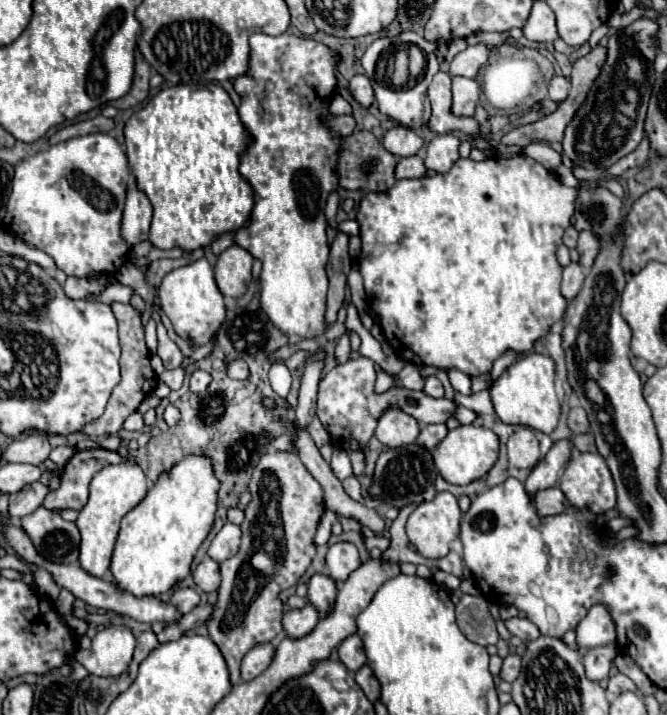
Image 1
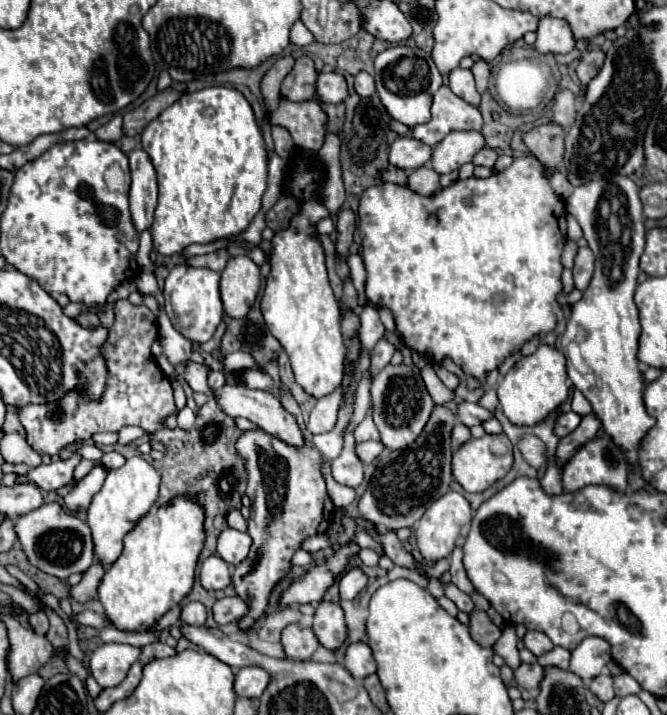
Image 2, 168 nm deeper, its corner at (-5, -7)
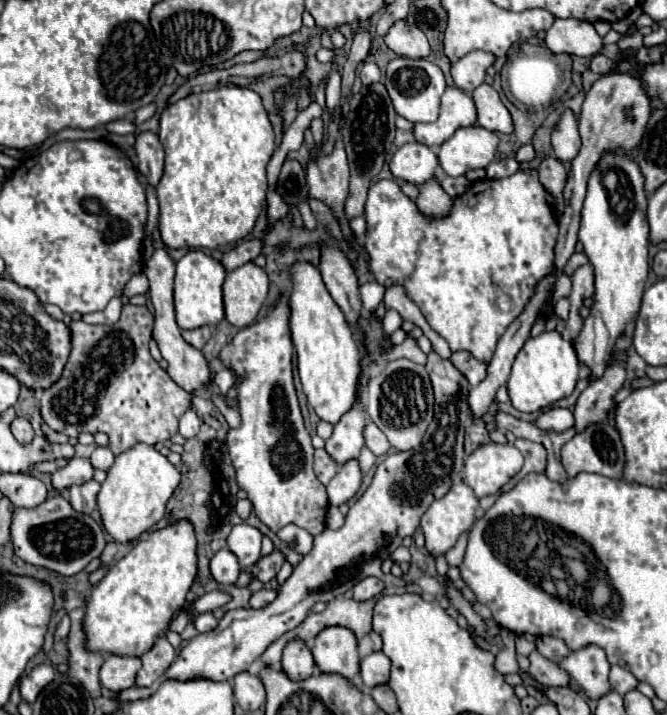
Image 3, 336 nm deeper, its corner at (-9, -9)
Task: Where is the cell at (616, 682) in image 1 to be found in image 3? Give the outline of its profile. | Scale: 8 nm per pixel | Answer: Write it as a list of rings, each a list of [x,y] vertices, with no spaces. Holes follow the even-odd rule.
[[[617,664],[611,666],[609,682],[611,682],[611,688],[613,688],[615,692],[619,692],[621,696],[623,696],[625,692],[629,692],[629,690],[633,690],[633,688],[637,686],[637,678],[635,678],[627,668],[617,666]]]

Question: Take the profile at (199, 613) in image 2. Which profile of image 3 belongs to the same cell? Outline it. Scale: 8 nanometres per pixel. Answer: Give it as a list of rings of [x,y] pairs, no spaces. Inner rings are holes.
[[[205,612],[205,614],[199,614],[199,616],[193,620],[193,624],[195,624],[195,628],[197,628],[199,632],[211,632],[219,622],[217,622],[217,618],[215,618],[211,612]]]

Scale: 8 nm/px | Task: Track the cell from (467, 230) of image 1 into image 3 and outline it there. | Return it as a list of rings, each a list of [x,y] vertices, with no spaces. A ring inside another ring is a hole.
[[[519,170],[499,180],[481,180],[457,196],[453,216],[449,220],[425,220],[411,198],[407,198],[395,180],[377,180],[369,188],[365,202],[367,238],[365,250],[371,256],[371,272],[383,286],[405,286],[411,300],[421,308],[425,320],[439,332],[451,350],[469,350],[475,358],[489,362],[495,344],[505,328],[525,308],[525,300],[533,294],[533,284],[553,268],[553,248],[557,244],[559,226],[547,204],[547,192],[539,182],[537,170]],[[507,294],[513,300],[509,312],[501,312],[497,298]]]

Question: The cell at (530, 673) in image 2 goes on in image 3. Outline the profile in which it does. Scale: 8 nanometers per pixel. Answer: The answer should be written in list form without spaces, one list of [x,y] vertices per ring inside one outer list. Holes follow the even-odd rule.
[[[533,650],[531,654],[529,654],[529,660],[531,660],[531,666],[529,666],[529,674],[541,684],[541,686],[569,686],[569,682],[571,682],[571,678],[569,678],[569,674],[563,670],[563,668],[559,668],[559,664],[557,662],[553,662],[553,660],[549,660],[549,658],[545,658],[545,656],[541,656],[537,650]]]

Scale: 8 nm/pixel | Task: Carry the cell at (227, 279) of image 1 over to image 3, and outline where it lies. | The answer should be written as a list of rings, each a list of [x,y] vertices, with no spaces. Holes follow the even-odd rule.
[[[253,262],[227,272],[223,282],[225,318],[233,326],[249,326],[267,298],[267,288],[269,282],[265,270]]]

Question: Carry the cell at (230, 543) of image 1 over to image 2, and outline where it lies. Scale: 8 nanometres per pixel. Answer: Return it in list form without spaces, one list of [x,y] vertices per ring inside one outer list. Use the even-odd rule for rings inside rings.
[[[227,528],[219,534],[217,556],[223,558],[229,566],[235,566],[235,564],[239,564],[241,560],[247,558],[249,546],[251,546],[251,538],[249,538],[247,532]]]

